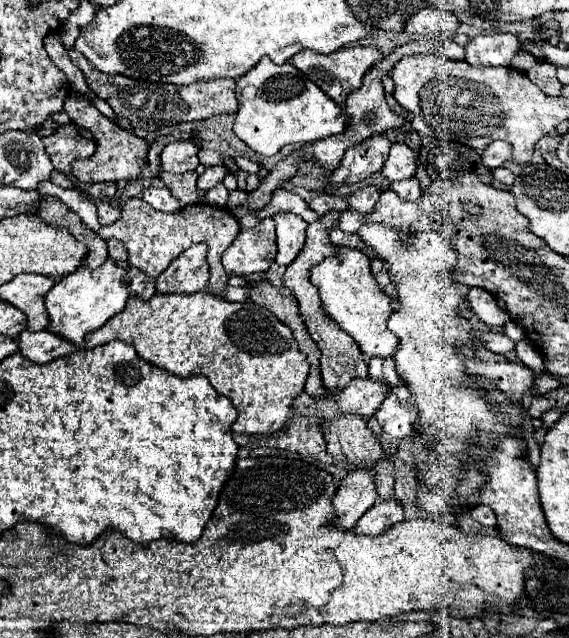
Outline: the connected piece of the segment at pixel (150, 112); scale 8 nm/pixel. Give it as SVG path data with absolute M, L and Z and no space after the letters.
M70 48L68 56L84 72L88 86L96 92L98 98L106 100L114 112L120 112L124 118L128 118L134 128L142 128L146 132L152 132L152 130L158 130L164 126L176 126L180 122L206 120L214 114L236 112L236 108L238 108L236 82L232 78L200 80L200 82L194 82L188 86L146 82L146 80L132 80L128 76L98 72L94 66L90 66L90 62L84 56L80 56L80 52L76 52L76 48Z

